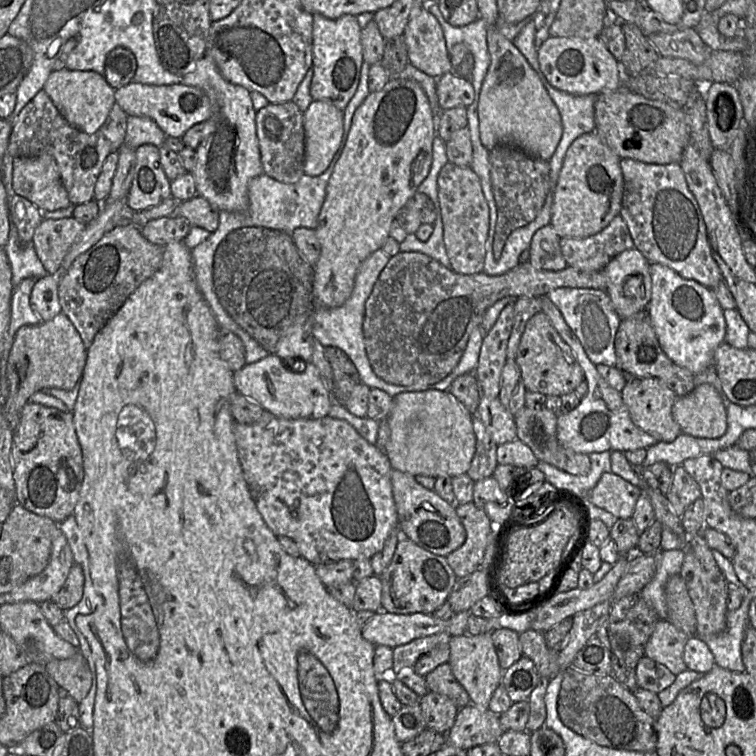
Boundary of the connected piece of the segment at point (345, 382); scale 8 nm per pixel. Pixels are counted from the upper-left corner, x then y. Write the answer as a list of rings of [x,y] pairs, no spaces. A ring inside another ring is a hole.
[[[326,347],[325,357],[332,369],[333,401],[345,406],[354,390],[362,385],[358,370],[348,355],[337,347]]]

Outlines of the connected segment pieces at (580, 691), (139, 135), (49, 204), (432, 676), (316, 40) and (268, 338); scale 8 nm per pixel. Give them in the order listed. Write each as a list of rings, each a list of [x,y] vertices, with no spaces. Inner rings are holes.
[[[572,666],[563,672],[557,712],[566,727],[600,746],[637,752],[655,751],[655,719],[640,707],[631,690],[612,674],[597,676],[581,672]]]
[[[129,116],[123,144],[133,149],[145,144],[160,147],[166,137],[166,134],[153,119],[145,116]]]
[[[53,156],[19,157],[12,161],[12,192],[32,202],[43,214],[71,205]]]
[[[448,663],[437,666],[424,677],[429,692],[447,696],[459,709],[471,704],[469,694],[455,678]]]
[[[322,14],[313,16],[313,78],[310,93],[313,100],[330,103],[343,111],[354,96],[361,76],[363,53],[361,28],[357,17],[343,15],[337,19],[328,19]]]
[[[255,226],[239,228],[228,233],[214,253],[213,283],[222,307],[269,354],[273,354],[286,330],[302,325],[313,315],[313,279],[314,266],[305,260],[286,232]]]

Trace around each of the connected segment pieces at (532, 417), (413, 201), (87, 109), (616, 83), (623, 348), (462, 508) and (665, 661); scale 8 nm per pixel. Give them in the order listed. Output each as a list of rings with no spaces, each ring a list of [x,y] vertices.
[[[543,406],[540,409],[522,407],[515,415],[517,434],[516,438],[526,444],[539,461],[551,464],[560,470],[572,475],[586,475],[590,470],[589,455],[576,453],[564,448],[557,439],[558,414]]]
[[[416,192],[397,214],[396,220],[408,234],[416,234],[426,224],[432,224],[437,218],[433,201],[424,193]]]
[[[69,70],[54,71],[47,79],[44,90],[53,101],[65,120],[77,130],[93,134],[106,121],[115,101],[115,89],[104,76],[92,71]]]
[[[549,37],[538,47],[542,76],[552,86],[572,95],[618,90],[624,76],[619,63],[598,38]]]
[[[642,310],[621,321],[615,335],[616,367],[627,379],[655,378],[663,382],[676,396],[690,394],[694,386],[694,375],[671,361],[662,350],[646,310]]]
[[[472,501],[456,505],[456,513],[466,531],[465,542],[446,556],[457,578],[475,571],[483,558],[493,524]]]
[[[659,619],[645,646],[645,656],[666,666],[674,675],[678,675],[687,669],[683,659],[683,653],[689,636],[696,635],[687,635],[670,622]]]

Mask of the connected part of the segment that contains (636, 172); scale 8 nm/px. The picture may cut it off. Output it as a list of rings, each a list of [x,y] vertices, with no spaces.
[[[622,159],[620,167],[623,197],[619,216],[627,224],[633,248],[639,250],[650,263],[667,266],[681,277],[709,289],[723,282],[701,211],[688,188],[681,166],[678,163],[657,165]]]

